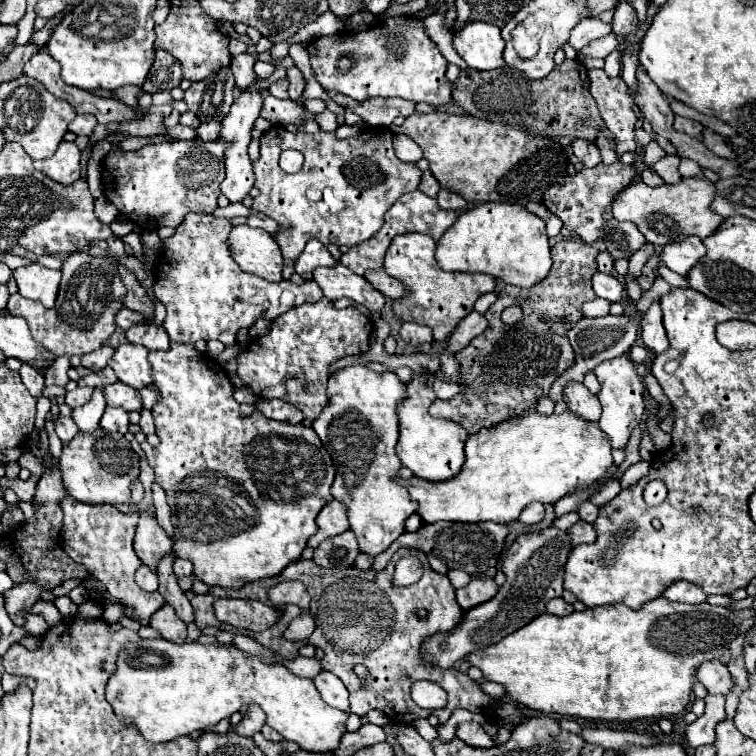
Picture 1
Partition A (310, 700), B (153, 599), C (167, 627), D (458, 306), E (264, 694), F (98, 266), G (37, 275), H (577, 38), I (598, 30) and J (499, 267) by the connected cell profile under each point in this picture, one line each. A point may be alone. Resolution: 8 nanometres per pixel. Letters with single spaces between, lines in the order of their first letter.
A E
B
C
D
F
G
H I
J

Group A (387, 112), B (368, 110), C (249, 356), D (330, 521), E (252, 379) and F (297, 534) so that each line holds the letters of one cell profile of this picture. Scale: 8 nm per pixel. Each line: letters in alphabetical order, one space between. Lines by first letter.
A B
C E
D
F

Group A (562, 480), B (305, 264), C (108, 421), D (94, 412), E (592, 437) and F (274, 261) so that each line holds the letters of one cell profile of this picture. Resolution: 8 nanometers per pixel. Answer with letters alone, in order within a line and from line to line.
A E
B
C
D
F

